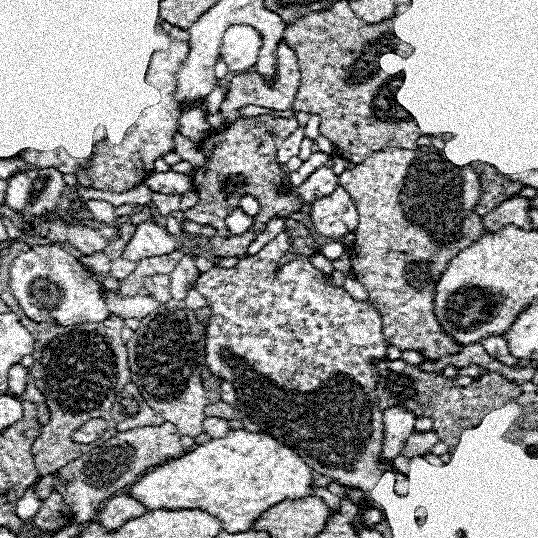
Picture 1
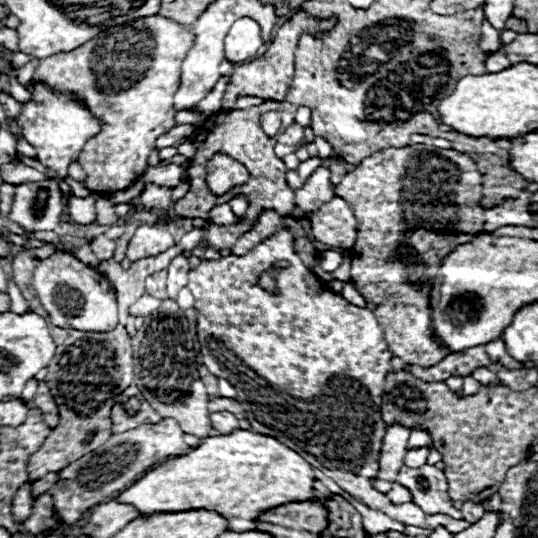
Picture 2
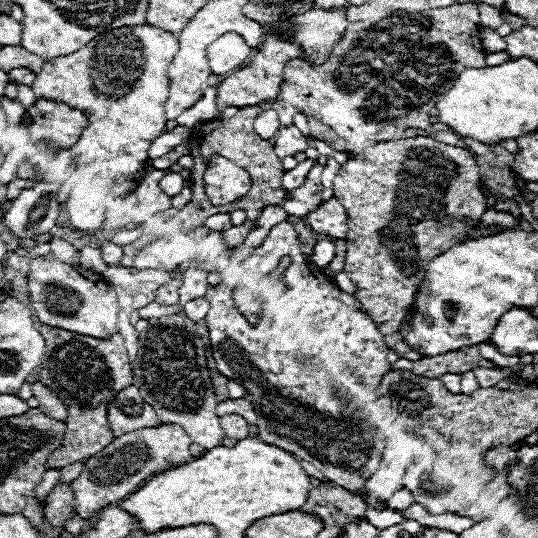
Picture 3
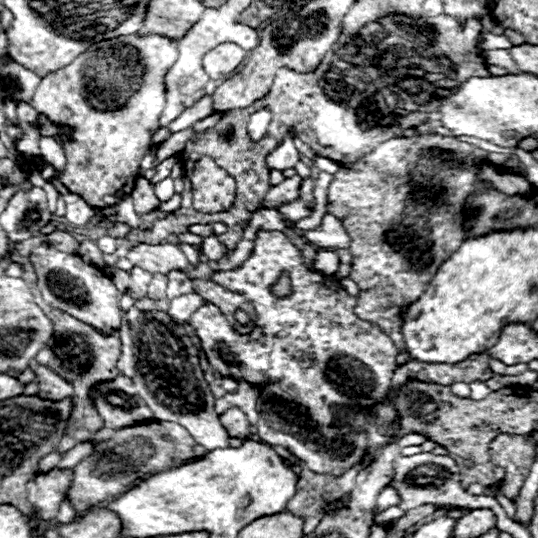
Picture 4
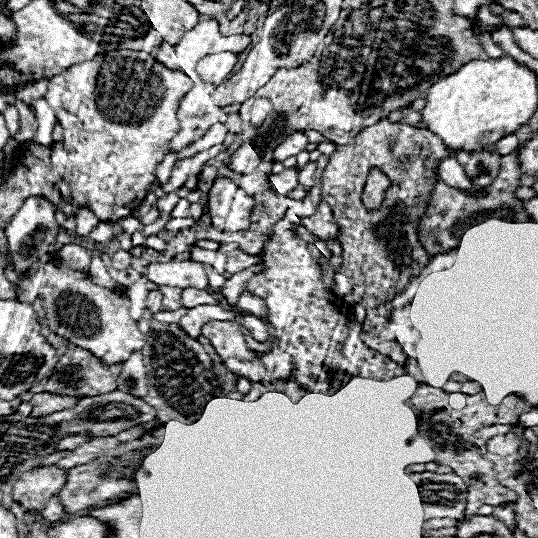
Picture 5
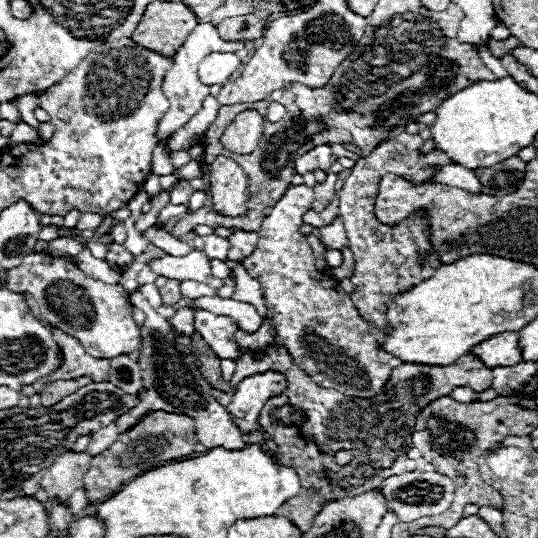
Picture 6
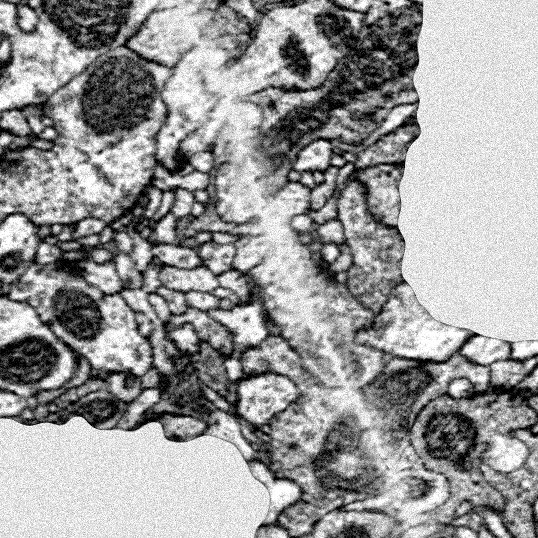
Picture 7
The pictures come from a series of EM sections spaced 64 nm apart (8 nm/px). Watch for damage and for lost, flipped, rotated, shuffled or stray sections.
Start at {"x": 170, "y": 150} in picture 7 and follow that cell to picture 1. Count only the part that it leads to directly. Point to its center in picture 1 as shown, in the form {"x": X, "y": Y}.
{"x": 196, "y": 79}

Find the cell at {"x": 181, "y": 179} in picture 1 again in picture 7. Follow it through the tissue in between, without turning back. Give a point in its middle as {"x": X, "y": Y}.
{"x": 185, "y": 200}

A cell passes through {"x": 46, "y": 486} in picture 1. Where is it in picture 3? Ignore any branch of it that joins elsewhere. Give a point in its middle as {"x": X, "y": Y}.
{"x": 68, "y": 474}

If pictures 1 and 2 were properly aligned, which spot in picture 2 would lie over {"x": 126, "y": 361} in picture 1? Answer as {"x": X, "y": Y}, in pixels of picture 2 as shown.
{"x": 132, "y": 363}

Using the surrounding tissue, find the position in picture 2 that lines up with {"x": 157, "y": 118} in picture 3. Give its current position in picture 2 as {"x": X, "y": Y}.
{"x": 163, "y": 113}

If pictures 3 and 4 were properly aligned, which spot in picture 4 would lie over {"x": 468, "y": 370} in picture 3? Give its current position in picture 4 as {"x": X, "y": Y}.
{"x": 474, "y": 375}

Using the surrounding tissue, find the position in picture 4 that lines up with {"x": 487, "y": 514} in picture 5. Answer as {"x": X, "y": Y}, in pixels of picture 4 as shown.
{"x": 479, "y": 497}

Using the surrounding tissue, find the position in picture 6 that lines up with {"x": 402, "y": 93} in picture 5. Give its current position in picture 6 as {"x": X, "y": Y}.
{"x": 418, "y": 109}

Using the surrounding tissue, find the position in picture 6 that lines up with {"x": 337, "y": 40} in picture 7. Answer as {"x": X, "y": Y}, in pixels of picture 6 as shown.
{"x": 341, "y": 48}

